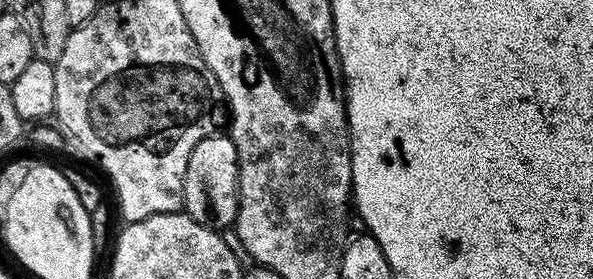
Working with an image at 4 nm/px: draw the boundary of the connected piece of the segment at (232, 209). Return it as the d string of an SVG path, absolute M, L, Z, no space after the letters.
M218 132L213 137L202 139L194 151L190 151L190 163L186 163L184 176L184 208L202 227L223 231L235 226L238 215L238 151L231 136Z

